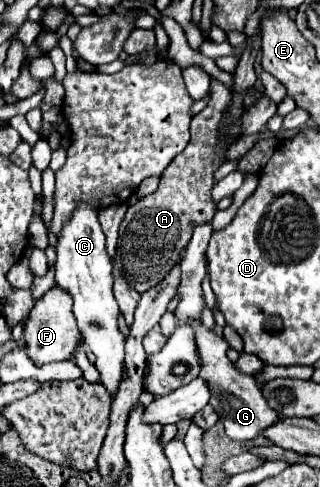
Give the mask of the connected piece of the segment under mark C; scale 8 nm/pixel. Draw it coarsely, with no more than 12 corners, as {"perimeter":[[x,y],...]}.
{"perimeter":[[80,204],[56,246],[56,284],[110,394],[124,334],[98,212]]}

